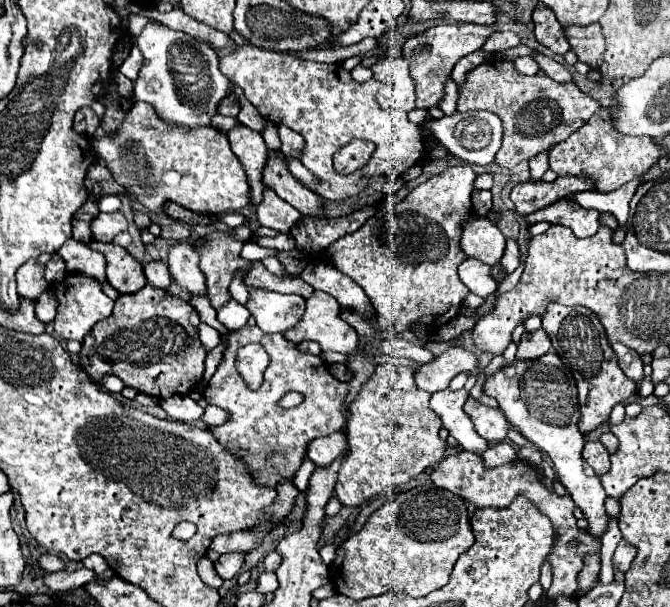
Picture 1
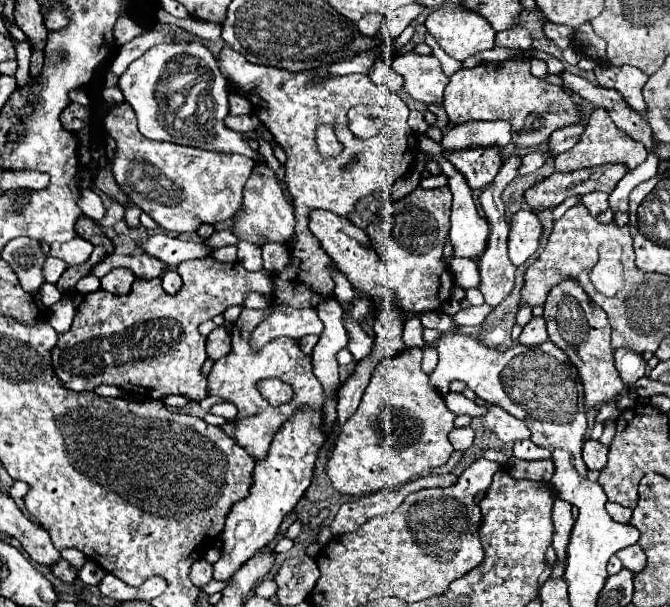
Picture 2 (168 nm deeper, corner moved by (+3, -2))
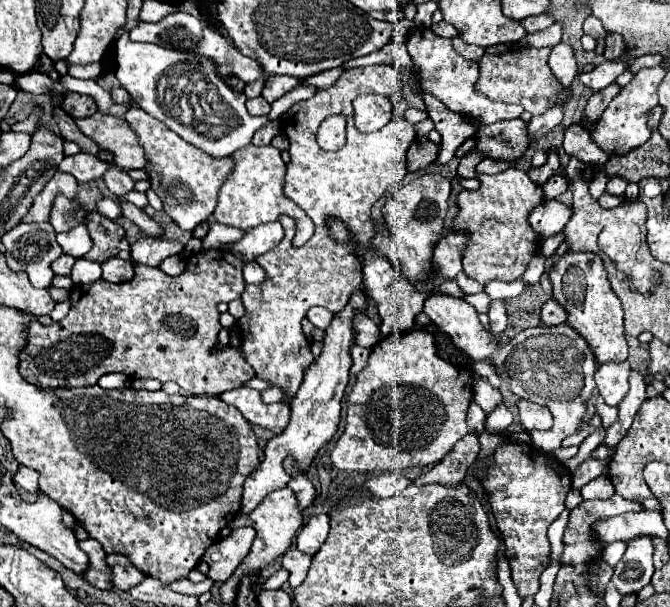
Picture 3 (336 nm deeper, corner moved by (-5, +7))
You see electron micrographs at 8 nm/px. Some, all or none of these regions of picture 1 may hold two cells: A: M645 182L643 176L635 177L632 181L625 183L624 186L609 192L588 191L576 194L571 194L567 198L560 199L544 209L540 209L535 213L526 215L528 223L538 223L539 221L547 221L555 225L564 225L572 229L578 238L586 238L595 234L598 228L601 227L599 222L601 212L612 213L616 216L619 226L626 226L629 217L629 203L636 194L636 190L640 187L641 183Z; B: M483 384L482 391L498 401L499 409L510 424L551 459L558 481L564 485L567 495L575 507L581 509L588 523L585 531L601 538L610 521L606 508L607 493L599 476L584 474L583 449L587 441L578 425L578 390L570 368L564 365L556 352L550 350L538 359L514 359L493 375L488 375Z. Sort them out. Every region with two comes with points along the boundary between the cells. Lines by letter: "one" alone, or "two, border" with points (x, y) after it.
A: two, border (568, 198), (586, 208), (595, 208), (601, 211)
B: one

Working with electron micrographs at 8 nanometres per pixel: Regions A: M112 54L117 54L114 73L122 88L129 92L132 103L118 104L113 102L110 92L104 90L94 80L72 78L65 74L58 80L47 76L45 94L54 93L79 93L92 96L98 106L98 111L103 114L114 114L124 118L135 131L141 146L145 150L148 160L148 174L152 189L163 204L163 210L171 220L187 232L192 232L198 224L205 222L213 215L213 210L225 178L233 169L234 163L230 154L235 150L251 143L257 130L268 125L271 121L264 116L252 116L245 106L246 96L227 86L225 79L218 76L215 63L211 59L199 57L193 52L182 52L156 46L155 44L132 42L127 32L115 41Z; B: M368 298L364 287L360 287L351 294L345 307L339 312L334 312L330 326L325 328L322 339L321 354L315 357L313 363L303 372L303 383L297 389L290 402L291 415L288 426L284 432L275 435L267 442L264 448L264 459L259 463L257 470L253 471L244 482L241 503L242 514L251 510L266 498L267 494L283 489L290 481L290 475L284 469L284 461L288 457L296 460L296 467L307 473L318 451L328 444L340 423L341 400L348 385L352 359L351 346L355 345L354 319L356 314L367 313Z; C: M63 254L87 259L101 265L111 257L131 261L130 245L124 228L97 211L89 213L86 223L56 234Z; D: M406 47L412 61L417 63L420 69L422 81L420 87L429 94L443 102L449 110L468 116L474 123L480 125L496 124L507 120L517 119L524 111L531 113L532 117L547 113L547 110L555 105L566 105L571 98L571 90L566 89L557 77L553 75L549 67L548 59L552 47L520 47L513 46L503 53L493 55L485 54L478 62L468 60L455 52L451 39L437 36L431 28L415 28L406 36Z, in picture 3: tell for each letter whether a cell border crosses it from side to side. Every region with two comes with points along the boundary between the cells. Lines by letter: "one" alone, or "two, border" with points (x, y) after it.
A: two, border (132, 103), (152, 117), (162, 121), (188, 143), (202, 149), (213, 157), (229, 157)
B: one
C: two, border (86, 223), (85, 227), (92, 245), (84, 254), (84, 257)
D: two, border (478, 62), (479, 72), (475, 87), (491, 100), (517, 104), (524, 110)

